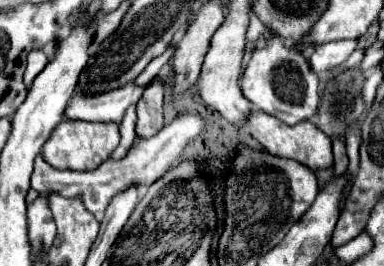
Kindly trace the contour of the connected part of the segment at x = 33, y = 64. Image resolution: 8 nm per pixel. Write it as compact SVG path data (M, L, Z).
M31 51L27 57L27 66L25 69L25 85L29 87L33 83L33 79L37 77L37 73L47 65L47 55L43 51Z

